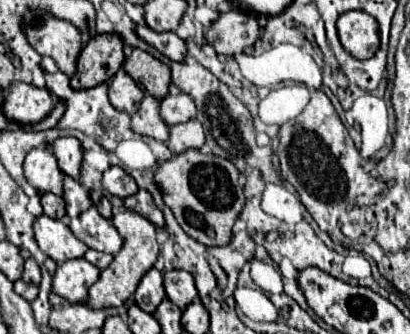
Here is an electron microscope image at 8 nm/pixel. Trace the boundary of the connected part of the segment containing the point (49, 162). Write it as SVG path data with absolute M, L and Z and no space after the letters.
M38 147L38 149L32 149L26 159L24 159L24 175L26 175L26 181L40 193L54 193L54 195L62 195L62 171L58 169L58 163L56 163L56 157L52 153L50 147Z

